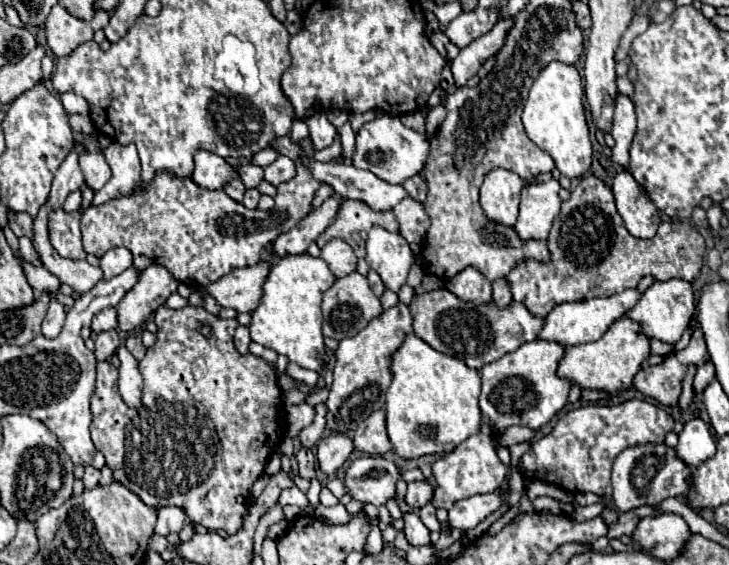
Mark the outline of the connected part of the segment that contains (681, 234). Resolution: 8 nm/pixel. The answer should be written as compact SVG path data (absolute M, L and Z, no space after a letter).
M586 174L570 198L562 202L562 210L548 236L548 248L552 252L550 262L542 264L528 260L518 264L506 276L512 300L524 304L536 318L546 316L554 304L566 300L588 300L634 288L644 276L654 276L656 280L682 278L692 282L698 276L706 254L700 232L680 220L662 222L652 240L634 238L616 210L612 190L592 174Z

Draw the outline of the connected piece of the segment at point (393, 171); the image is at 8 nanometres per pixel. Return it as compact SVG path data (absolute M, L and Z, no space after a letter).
M384 114L368 124L364 124L356 134L356 148L352 154L352 164L362 170L370 170L390 184L402 184L406 178L422 172L430 144L424 134L406 128L398 116Z

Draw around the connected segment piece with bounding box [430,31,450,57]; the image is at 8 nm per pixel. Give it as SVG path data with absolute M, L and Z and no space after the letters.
M442 31L433 32L430 40L432 40L432 44L434 44L434 48L438 50L438 52L445 57L446 56L446 44L450 41L448 37Z

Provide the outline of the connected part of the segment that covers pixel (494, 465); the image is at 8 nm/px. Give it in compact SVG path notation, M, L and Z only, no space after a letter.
M482 422L482 428L478 434L470 436L462 444L458 444L452 452L444 454L432 464L432 474L428 476L428 482L434 484L432 504L436 508L450 508L454 502L474 496L474 494L488 494L498 488L498 484L508 476L510 468L504 466L496 454L496 434L492 432L490 424Z

